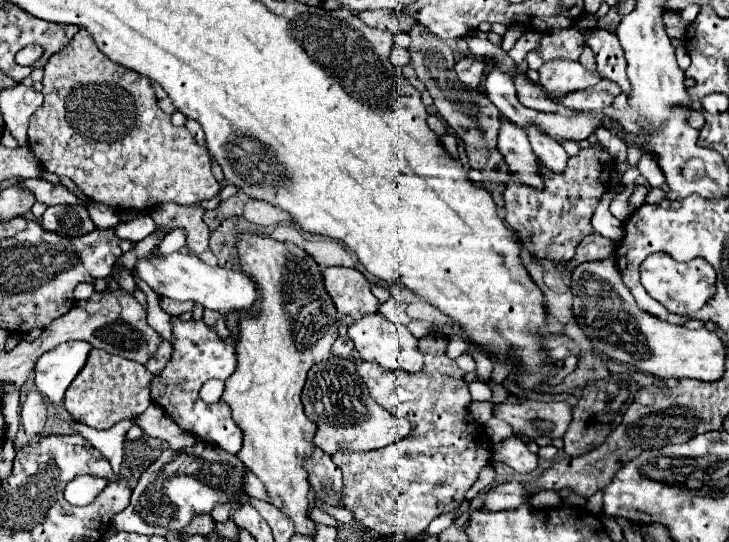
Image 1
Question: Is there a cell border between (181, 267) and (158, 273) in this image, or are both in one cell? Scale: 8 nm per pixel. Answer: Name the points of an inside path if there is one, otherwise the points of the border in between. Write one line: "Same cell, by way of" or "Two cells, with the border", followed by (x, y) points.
Same cell, by way of (169, 273)

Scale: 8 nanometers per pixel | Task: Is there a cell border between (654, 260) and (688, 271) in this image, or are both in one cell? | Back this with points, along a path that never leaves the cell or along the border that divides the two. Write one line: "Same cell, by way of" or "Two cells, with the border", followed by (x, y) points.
Same cell, by way of (666, 274), (689, 283)

